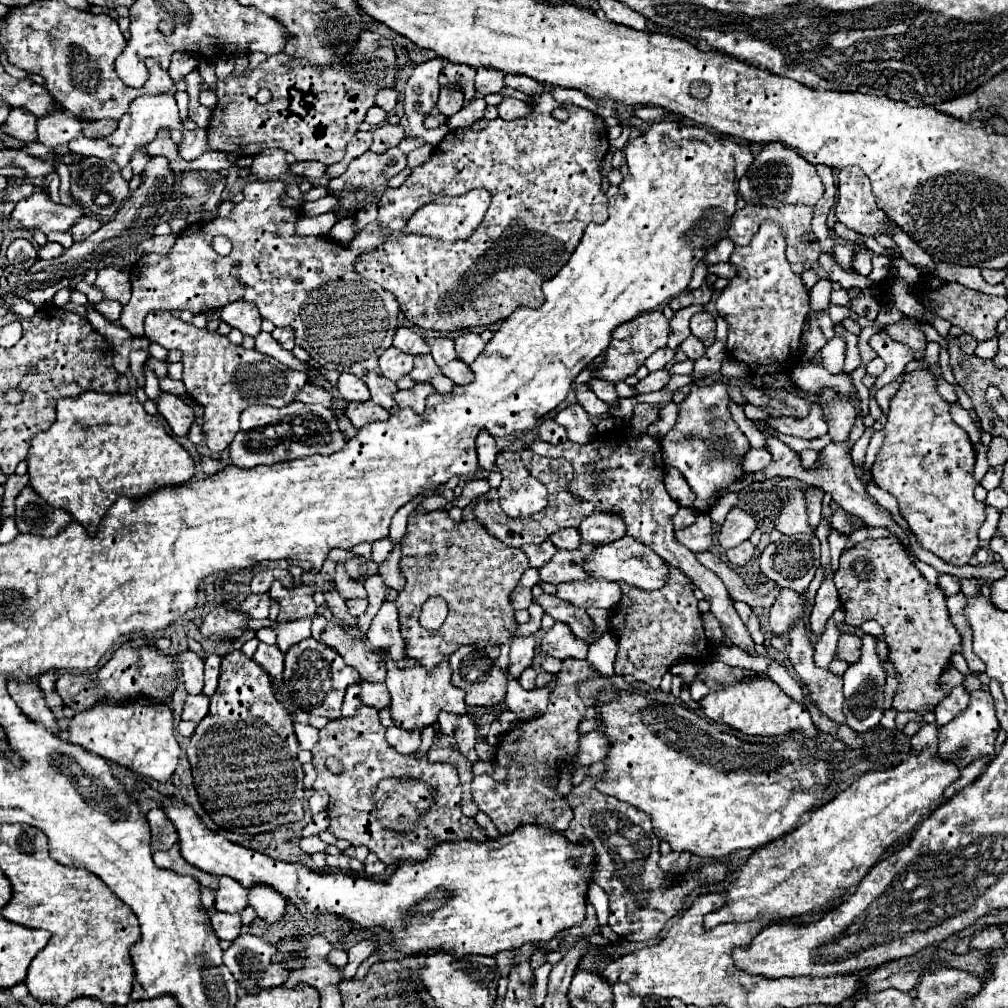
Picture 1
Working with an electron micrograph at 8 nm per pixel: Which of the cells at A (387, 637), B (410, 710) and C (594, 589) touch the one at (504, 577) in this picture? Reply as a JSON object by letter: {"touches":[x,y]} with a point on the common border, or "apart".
{"A":{"touches":[399,627]},"B":{"touches":[423,664]},"C":"apart"}

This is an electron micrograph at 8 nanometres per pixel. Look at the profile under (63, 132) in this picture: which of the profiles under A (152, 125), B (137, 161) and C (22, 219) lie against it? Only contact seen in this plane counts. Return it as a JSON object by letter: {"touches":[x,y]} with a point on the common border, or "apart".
{"A":{"touches":[73,138]},"B":"apart","C":"apart"}

